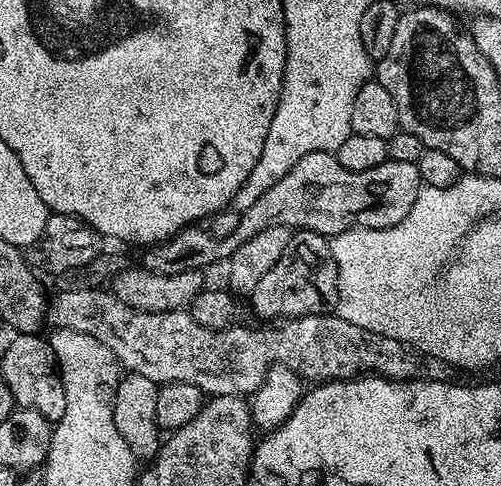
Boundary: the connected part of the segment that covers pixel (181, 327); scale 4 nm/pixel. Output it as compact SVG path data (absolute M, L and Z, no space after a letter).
M103 287L88 290L57 291L55 297L46 304L46 320L56 328L69 328L78 334L90 334L110 350L117 361L128 372L137 372L153 380L157 386L174 382L190 382L198 386L209 397L242 396L258 390L272 369L273 364L285 364L293 368L308 382L327 382L330 380L353 380L355 376L381 376L387 380L451 380L458 376L457 369L433 356L423 356L408 344L370 330L354 326L335 314L319 316L298 316L288 318L279 326L268 326L265 332L251 332L248 328L233 326L222 330L210 330L194 322L191 311L143 312L141 308L130 306L116 297L115 291Z

